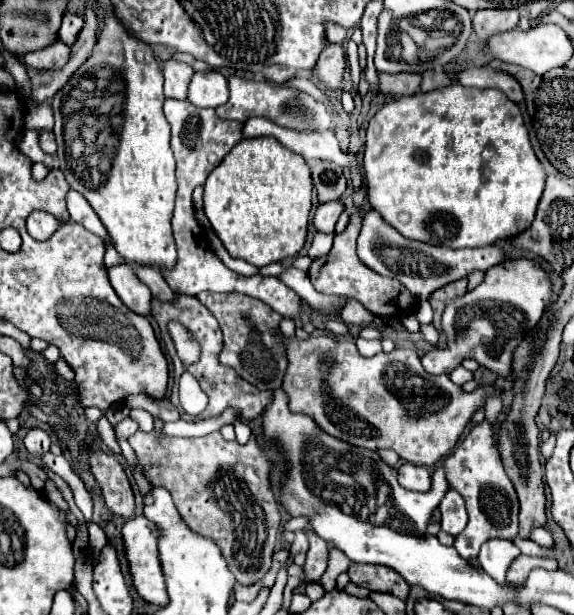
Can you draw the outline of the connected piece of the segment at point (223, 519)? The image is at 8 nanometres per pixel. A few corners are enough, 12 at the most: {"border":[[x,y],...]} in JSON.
{"border":[[128,442],[151,489],[221,547],[235,579],[271,567],[281,509],[271,463],[247,445]]}

